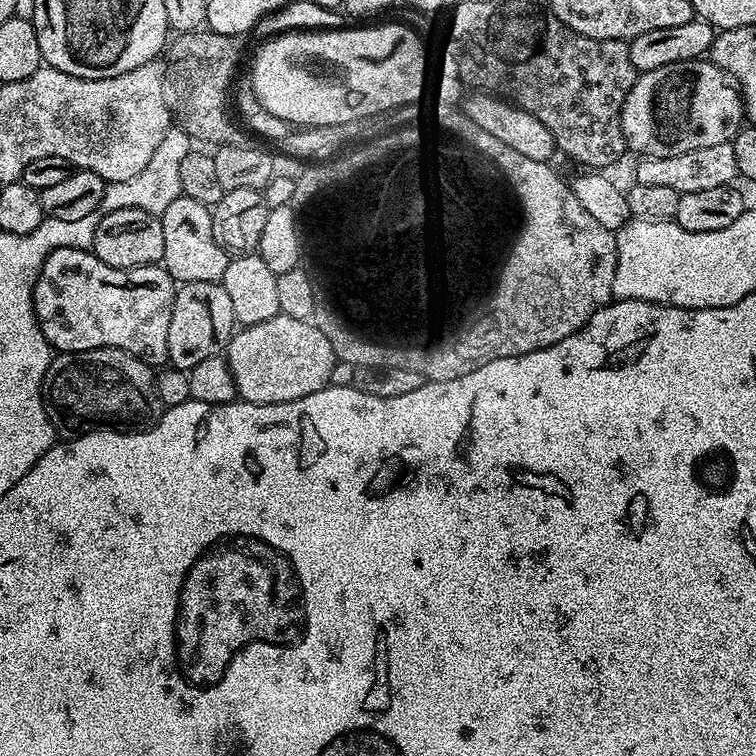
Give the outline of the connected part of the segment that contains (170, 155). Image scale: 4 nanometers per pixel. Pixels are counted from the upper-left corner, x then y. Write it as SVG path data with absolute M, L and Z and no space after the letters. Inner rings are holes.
M179 126L169 128L162 142L158 142L158 150L154 150L154 158L150 158L150 166L146 166L146 170L134 174L134 178L126 178L126 182L105 183L99 211L106 213L137 208L146 210L151 216L163 216L166 206L170 206L170 202L182 194L182 158L186 158L193 148L193 140Z

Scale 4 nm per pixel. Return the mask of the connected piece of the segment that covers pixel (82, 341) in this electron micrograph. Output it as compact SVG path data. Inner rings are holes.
M55 248L45 260L34 286L32 305L36 321L57 353L85 352L95 348L117 348L134 354L153 366L168 364L170 310L176 297L177 281L160 264L137 268L106 266L87 248Z

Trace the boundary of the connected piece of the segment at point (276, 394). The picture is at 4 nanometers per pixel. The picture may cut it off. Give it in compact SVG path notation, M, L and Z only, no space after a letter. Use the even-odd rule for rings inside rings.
M283 314L233 331L226 359L236 383L236 395L246 404L281 404L329 387L336 351L315 323Z

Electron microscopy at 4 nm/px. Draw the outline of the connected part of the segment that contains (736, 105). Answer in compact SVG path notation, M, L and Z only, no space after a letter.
M708 58L639 73L620 111L624 143L640 158L670 158L686 150L729 143L745 120L744 102L735 83Z

